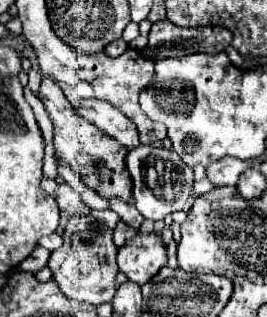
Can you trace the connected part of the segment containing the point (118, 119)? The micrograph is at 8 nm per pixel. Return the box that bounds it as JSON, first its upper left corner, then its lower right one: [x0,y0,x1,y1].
[73,98,139,148]

